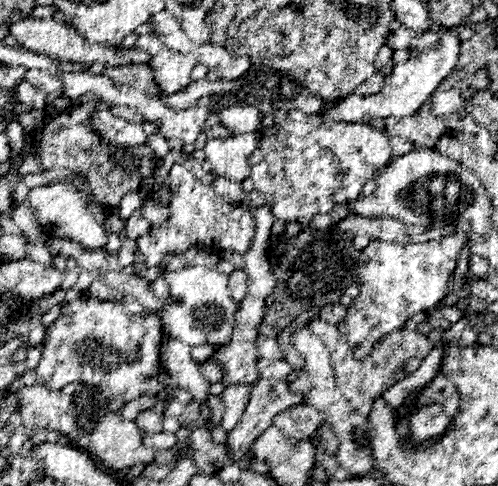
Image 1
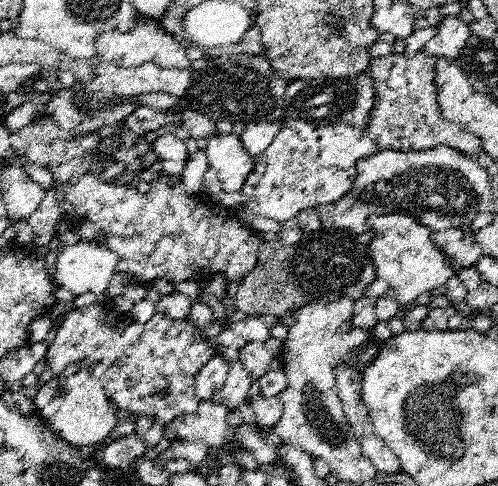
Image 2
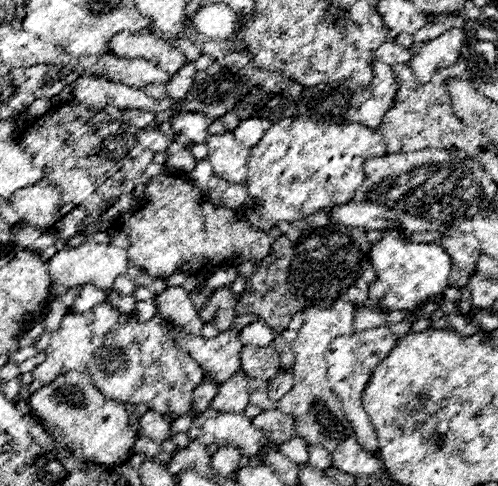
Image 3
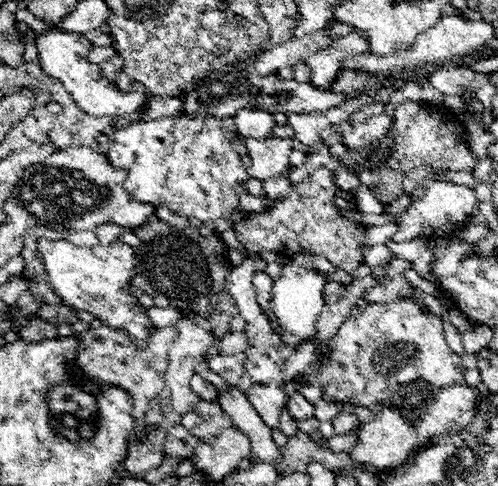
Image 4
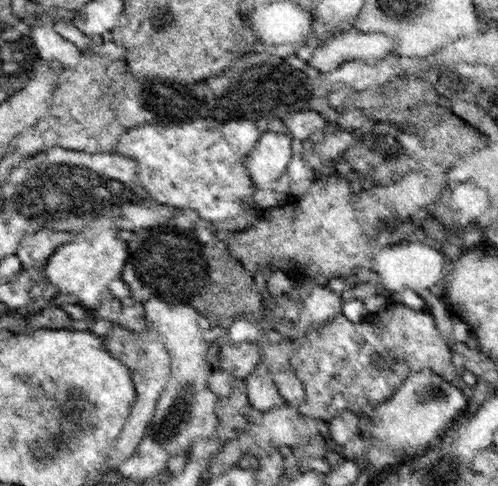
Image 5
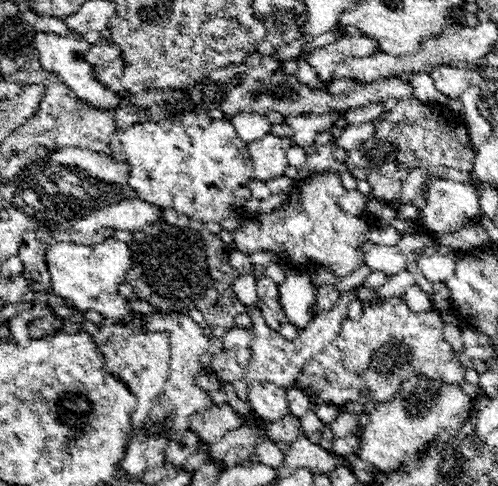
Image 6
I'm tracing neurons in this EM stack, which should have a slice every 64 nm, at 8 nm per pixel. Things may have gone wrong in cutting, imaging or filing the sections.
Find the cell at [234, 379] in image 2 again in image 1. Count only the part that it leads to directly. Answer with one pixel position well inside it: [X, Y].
[235, 397]

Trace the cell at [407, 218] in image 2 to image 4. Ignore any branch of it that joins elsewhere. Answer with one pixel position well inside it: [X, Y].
[95, 280]

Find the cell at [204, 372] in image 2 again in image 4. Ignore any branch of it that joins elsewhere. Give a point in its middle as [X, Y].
[297, 407]

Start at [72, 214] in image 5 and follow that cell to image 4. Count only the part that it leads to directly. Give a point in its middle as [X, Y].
[75, 189]

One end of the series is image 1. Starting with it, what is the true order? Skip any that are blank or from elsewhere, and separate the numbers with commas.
1, 4, 6, 3, 5, 2

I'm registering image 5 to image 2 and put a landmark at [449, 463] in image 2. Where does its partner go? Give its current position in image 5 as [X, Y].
[48, 463]

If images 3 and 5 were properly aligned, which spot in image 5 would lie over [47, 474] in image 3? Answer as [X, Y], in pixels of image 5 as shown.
[450, 474]

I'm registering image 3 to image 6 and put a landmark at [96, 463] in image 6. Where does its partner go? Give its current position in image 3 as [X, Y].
[401, 463]

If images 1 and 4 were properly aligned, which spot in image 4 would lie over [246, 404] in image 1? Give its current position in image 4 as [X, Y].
[251, 404]

